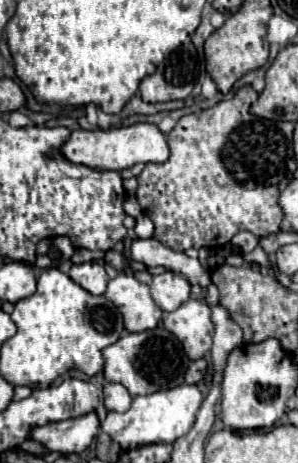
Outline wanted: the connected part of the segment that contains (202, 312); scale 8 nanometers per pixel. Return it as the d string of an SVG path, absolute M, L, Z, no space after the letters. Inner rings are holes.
M189 299L177 311L167 313L163 325L183 343L189 359L201 359L211 349L213 323L205 301Z

